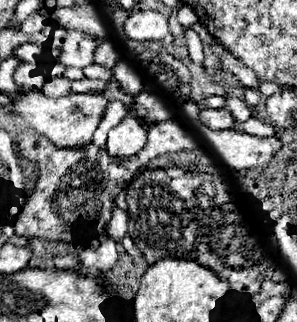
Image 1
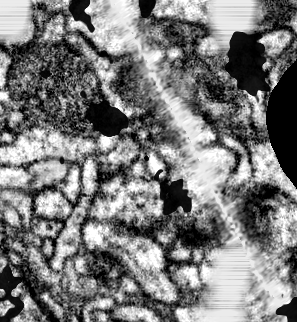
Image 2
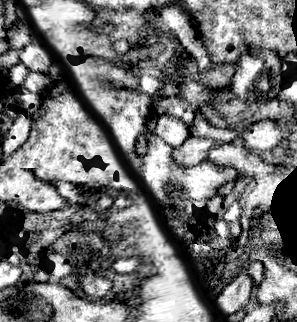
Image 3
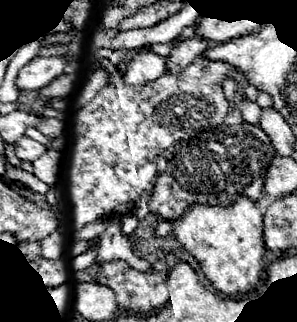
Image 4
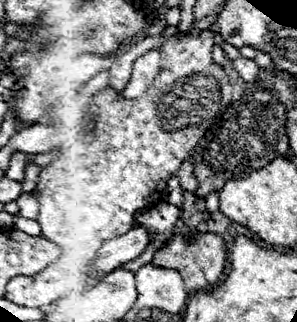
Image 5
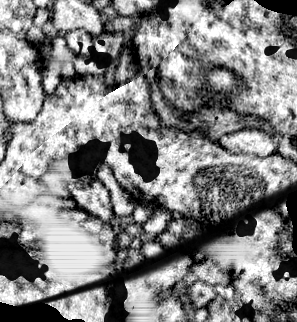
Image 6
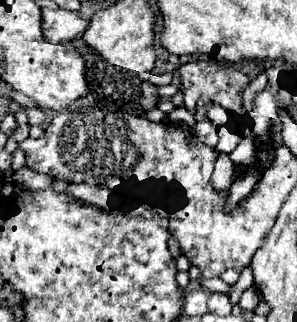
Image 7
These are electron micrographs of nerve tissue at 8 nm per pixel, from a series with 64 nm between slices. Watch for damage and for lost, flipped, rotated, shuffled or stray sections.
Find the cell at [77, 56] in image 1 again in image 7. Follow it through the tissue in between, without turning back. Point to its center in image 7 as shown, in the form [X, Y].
[218, 303]

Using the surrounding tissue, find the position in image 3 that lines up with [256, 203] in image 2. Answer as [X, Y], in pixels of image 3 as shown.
[0, 113]

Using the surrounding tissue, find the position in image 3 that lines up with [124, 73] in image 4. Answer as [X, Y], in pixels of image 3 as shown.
[153, 120]

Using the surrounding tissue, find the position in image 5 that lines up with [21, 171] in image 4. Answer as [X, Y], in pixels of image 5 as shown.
[3, 217]

